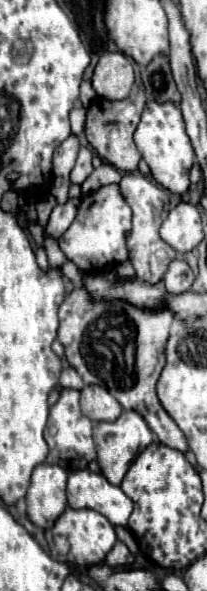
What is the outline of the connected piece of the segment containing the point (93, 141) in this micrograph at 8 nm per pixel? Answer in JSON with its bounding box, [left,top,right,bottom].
[85,85,145,173]

